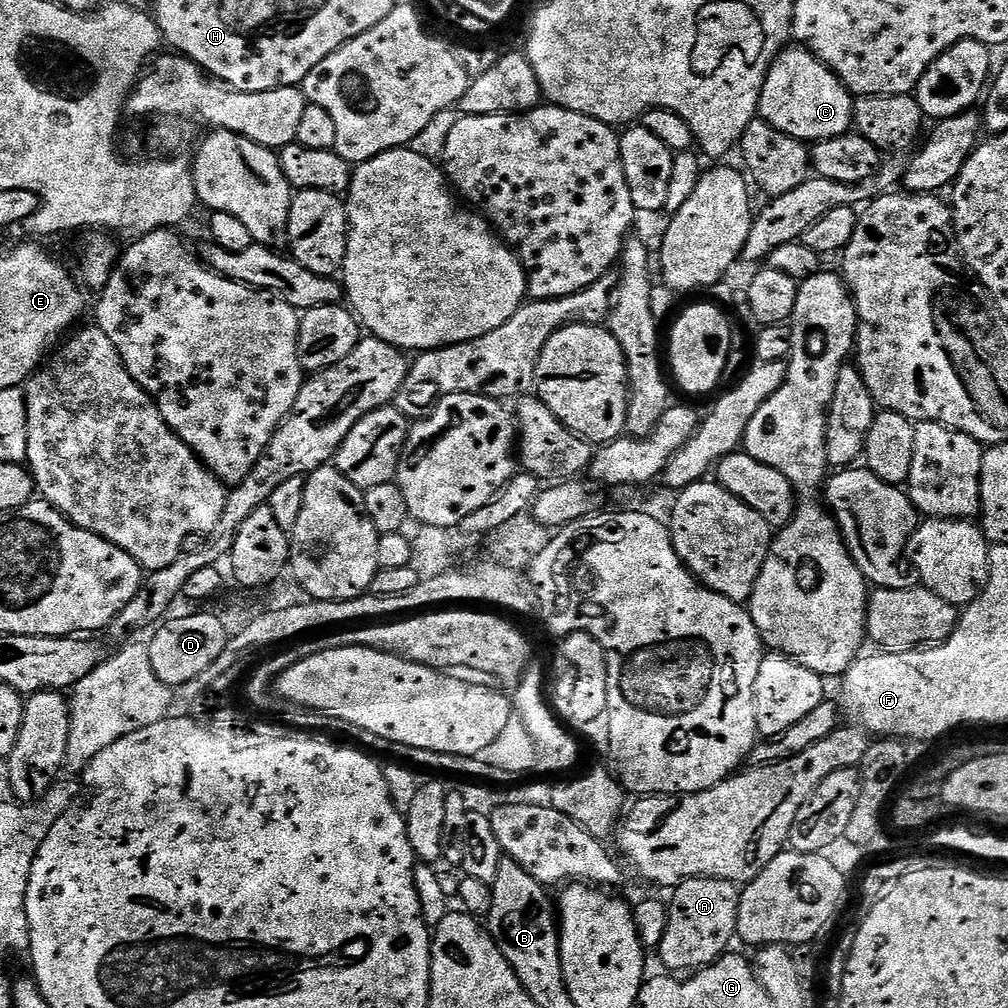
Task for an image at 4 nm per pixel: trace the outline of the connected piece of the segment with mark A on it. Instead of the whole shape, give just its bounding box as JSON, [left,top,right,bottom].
[658,878,741,974]

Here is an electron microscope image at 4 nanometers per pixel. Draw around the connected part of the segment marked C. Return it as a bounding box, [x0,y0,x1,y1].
[759,47,854,142]

